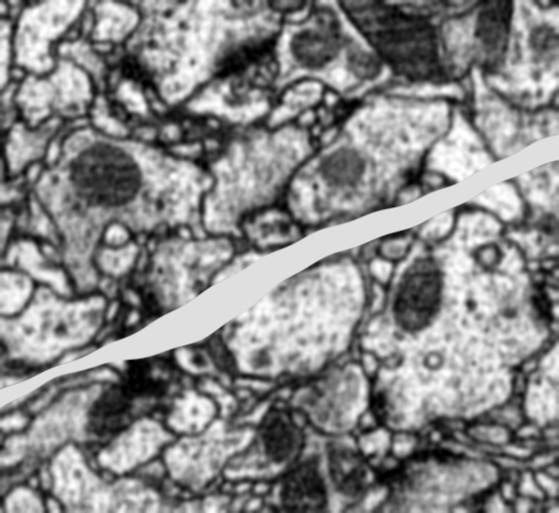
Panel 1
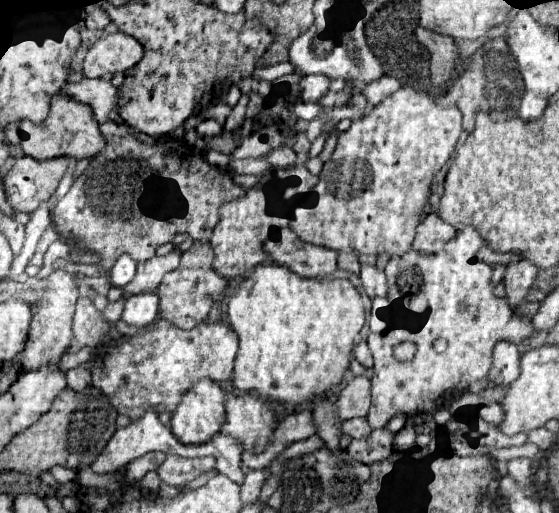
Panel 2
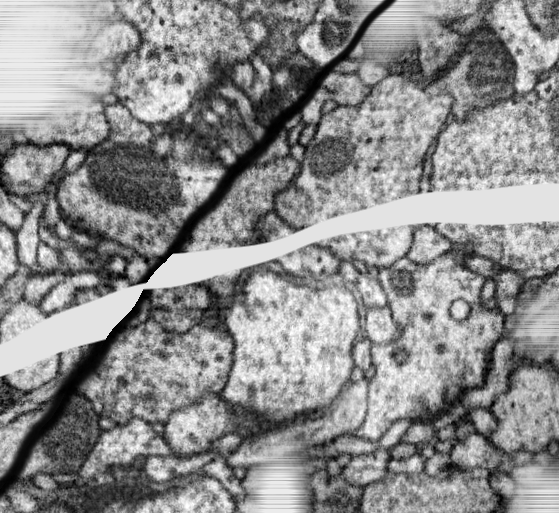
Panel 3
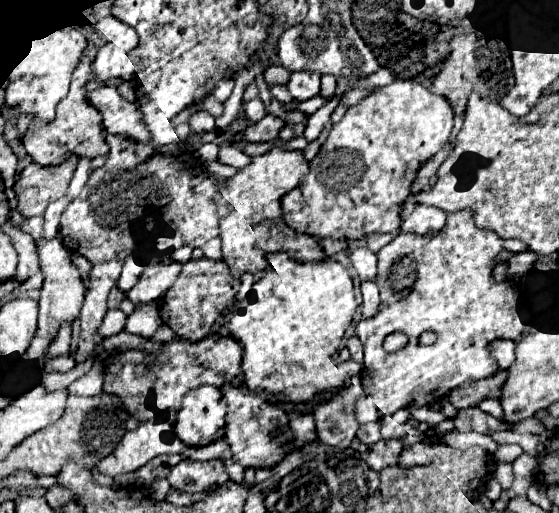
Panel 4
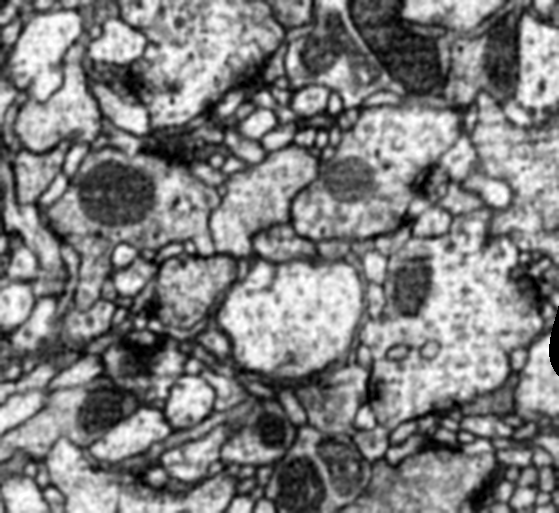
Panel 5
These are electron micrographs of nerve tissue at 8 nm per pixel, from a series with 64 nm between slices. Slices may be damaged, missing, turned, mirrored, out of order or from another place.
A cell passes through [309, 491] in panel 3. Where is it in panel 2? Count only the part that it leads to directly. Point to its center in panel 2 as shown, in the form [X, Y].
[312, 484]

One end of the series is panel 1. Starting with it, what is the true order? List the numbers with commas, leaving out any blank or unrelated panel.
1, 5, 4, 2, 3

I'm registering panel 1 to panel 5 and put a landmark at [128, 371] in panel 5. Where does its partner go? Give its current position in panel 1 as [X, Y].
[133, 382]

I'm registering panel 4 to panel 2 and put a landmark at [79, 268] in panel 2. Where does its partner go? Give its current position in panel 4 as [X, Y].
[87, 277]

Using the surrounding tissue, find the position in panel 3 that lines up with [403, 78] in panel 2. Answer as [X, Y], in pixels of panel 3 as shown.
[392, 63]

